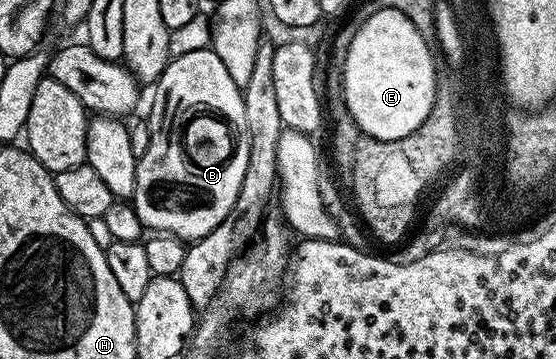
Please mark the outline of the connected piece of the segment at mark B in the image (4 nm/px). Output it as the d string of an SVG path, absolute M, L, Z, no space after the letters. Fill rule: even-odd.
M210 47L168 60L167 68L153 85L153 91L149 150L138 157L135 166L137 182L133 207L144 229L151 231L152 228L152 233L166 234L182 242L194 242L221 226L237 202L241 182L245 182L245 170L249 166L249 130L245 126L243 94L237 82L229 78L225 62L221 62Z

